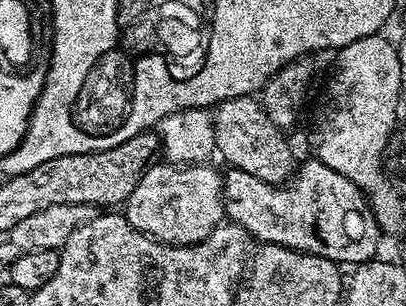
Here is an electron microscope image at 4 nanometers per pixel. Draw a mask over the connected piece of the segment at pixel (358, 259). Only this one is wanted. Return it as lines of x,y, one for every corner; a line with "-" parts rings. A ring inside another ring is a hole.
314,157
300,162
291,185
275,186
256,179
240,169
228,168
223,178
223,212
226,220
240,225
248,238
262,244
287,246
301,253
317,254
338,265
354,267
376,258
381,230
368,204
366,194
355,183
346,179
340,172
326,167

